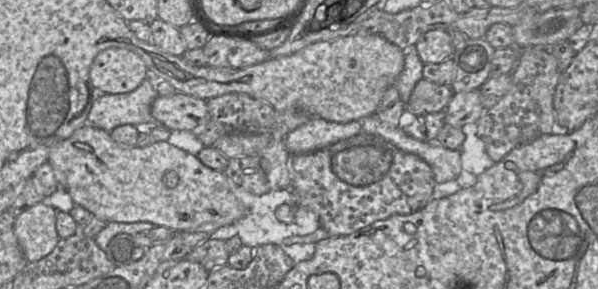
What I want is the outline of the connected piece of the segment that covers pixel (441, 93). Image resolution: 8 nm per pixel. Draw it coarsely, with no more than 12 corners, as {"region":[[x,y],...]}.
{"region":[[420,79],[406,104],[408,116],[443,111],[450,86]]}

